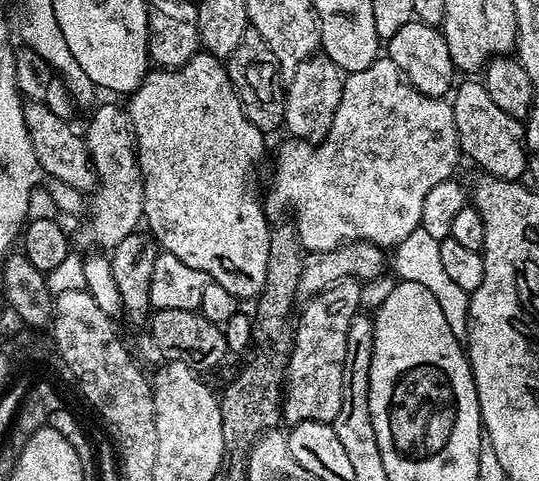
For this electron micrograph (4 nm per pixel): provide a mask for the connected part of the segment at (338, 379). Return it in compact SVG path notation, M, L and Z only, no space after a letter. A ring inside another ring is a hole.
M346 278L323 290L308 301L309 304L295 320L293 347L286 366L284 400L281 402L281 414L286 425L301 422L323 422L328 424L339 414L339 402L343 402L343 362L347 358L347 326L351 318L359 315L357 308L361 304L362 285L356 279Z

